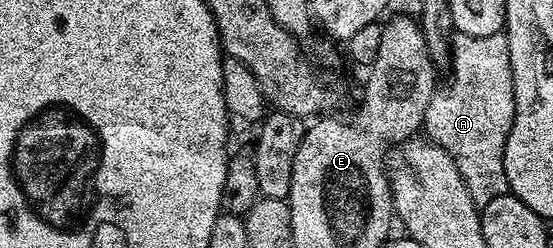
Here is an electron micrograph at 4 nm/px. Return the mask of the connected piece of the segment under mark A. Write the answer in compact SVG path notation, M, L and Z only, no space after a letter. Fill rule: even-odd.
M502 32L487 36L457 33L453 37L448 59L450 81L435 91L426 111L425 135L443 148L452 158L452 162L456 162L456 170L460 170L468 186L468 194L472 194L474 203L479 206L492 202L492 198L497 196L507 195L510 186L504 170L504 150L508 134L512 130L516 98L512 86L512 62L508 58L502 58L498 65L494 65L494 44L501 45L503 40Z

